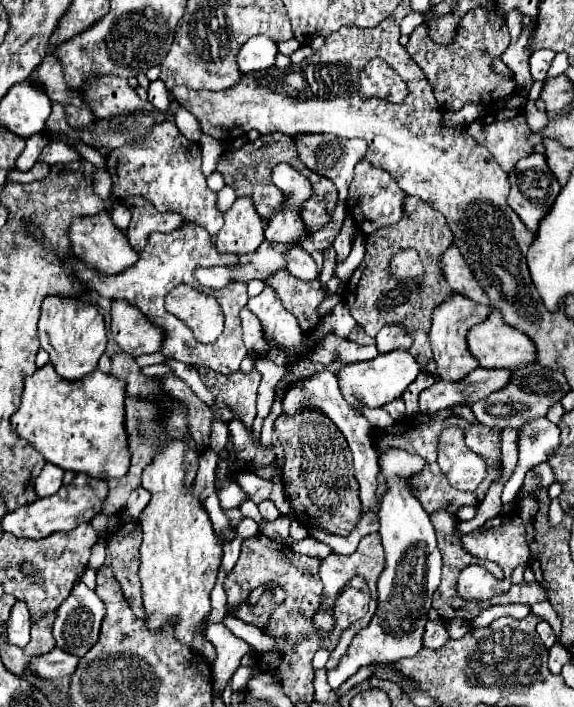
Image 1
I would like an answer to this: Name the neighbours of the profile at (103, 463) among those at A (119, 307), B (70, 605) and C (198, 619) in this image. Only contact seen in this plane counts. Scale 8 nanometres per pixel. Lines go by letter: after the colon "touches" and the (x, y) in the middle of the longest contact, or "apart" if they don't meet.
A: apart
B: apart
C: touches (120, 379)

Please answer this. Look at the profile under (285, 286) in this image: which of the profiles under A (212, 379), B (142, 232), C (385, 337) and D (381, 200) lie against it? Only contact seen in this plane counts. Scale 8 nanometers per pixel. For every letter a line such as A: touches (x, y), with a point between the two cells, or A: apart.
A: apart
B: apart
C: apart
D: apart

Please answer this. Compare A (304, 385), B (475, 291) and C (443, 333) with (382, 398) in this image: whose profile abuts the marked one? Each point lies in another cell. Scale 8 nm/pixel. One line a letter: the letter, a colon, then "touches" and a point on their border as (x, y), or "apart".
A: touches (343, 397)
B: apart
C: apart

